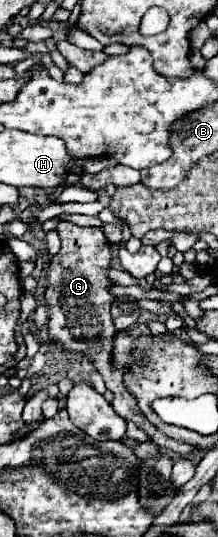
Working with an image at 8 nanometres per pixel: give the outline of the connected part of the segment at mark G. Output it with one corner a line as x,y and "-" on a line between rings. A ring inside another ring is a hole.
61,221
59,227
59,237
61,237
61,249
57,255
53,255
51,263
49,263
49,285
45,291
45,299
49,305
49,341
57,343
59,347
67,349
67,351
81,351
85,355
89,355
89,359
93,361
95,369
101,373
105,385
109,391
113,391
115,399
111,401
113,409
125,419
125,421
133,421
141,431
147,433
147,437
161,449
173,451
179,457
185,457
193,453
195,447
189,443
169,439
167,435
163,435
157,427
153,427
145,415
139,413
137,409
137,401
133,399
133,395
125,389
123,385
123,369
111,369
109,361
111,361
111,347
113,347
113,335
115,335
115,327
113,321
109,317
109,307
113,303
113,295
107,291
107,287
111,285
111,281
105,277
105,269
109,267
109,259
111,259
111,251
109,251
109,243
103,237
99,227
79,227
67,221

